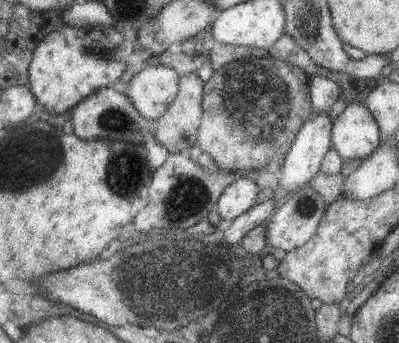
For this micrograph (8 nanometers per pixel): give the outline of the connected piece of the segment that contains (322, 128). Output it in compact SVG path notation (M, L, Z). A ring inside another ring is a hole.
M328 112L319 114L312 113L304 125L298 130L290 149L284 156L283 163L280 165L280 178L278 186L274 189L273 198L280 204L292 192L303 188L310 183L310 180L320 172L322 160L331 148L331 129L333 123L330 121Z

